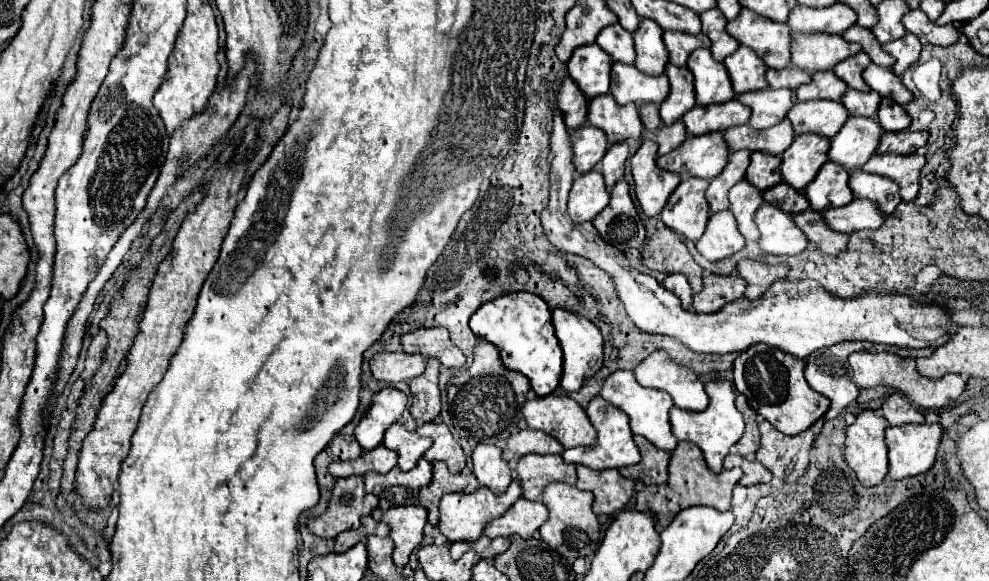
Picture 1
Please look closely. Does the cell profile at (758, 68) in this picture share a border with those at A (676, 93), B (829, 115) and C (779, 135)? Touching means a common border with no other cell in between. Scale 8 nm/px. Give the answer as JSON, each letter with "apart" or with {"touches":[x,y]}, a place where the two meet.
{"A":"apart","B":"apart","C":"apart"}

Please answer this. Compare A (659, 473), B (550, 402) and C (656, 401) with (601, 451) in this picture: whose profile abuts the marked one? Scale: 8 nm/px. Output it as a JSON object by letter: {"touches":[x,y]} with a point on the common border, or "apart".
{"A":{"touches":[639,453]},"B":{"touches":[592,426]},"C":{"touches":[620,410]}}

